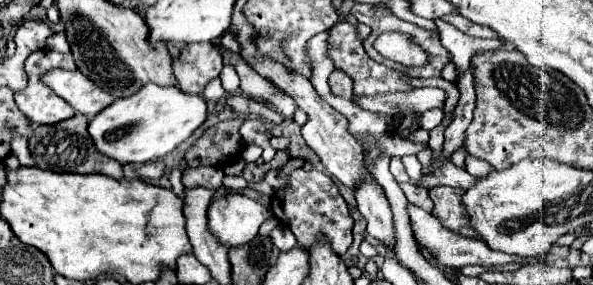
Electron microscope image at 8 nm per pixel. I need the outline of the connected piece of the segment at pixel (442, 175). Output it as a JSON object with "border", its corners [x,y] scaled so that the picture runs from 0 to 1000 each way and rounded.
{"border":[[[752,400],[745,435],[735,442],[728,463],[725,463],[725,498],[722,512],[728,519],[728,554],[732,554],[732,604],[728,614],[708,625],[705,646],[718,667],[739,653],[739,646],[752,646],[752,653],[776,653],[776,660],[793,660],[799,639],[803,639],[803,618],[789,611],[782,589],[772,589],[766,582],[752,547],[749,547],[749,526],[745,526],[745,498],[749,498],[749,449],[762,428],[762,400]]]}

